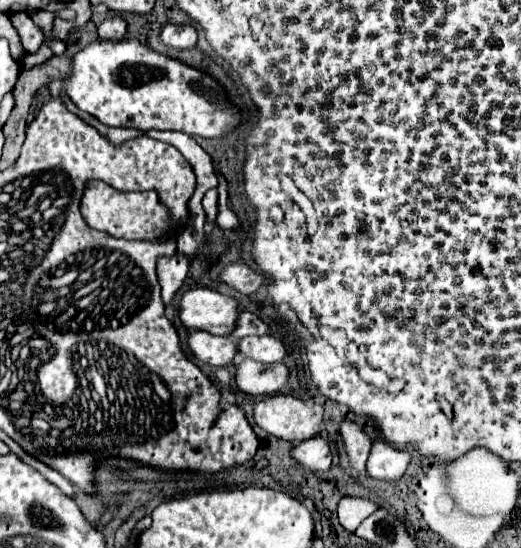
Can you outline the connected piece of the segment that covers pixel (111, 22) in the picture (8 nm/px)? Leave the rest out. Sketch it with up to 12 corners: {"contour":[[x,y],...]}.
{"contour":[[120,16],[106,18],[98,26],[102,40],[122,40],[126,22]]}

